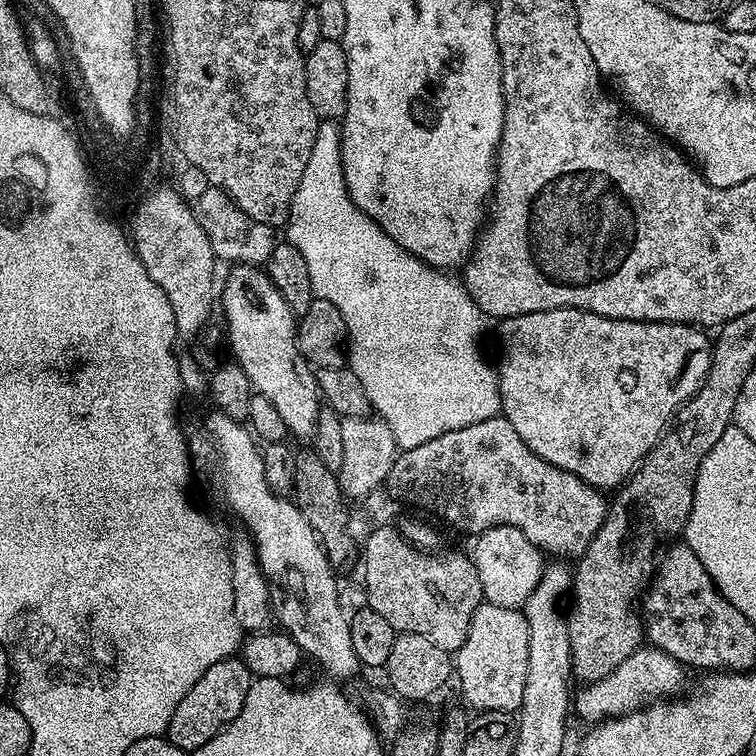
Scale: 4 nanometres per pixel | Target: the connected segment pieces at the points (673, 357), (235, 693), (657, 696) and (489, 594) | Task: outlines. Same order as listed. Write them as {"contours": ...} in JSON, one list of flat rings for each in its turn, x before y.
{"contours":[[[555,308,534,314,506,316,500,324,500,364,495,365,496,378,500,382,500,411,514,426,518,438,538,454,550,466,558,466,578,478,582,478,592,488,616,490,643,464,648,452,657,444,664,429,672,423,675,414,684,401,690,399,702,386,712,361,712,345,707,331,691,324,663,324,649,320,611,320,593,312,583,312,581,308]],[[229,658,214,662,214,666,210,666,210,670,206,670,206,674,202,674,202,678,190,686,186,698,178,702,168,723,168,740,174,742,174,746,178,746,185,754,192,753,198,746,206,746,214,734,238,718,242,702,246,702,246,694,250,694,253,679,252,672,244,665,243,659]],[[641,646,618,670,606,674,606,678,596,680,592,684,581,687,581,692,574,696,574,712,588,723,595,726,605,720,624,716,628,712,636,712,647,708,649,704,663,701,683,693,685,665,678,663,670,654,651,646]],[[494,526,479,533,475,540,474,559,485,601,494,606,523,609,546,567,546,560,540,549,532,545,530,538,526,538,526,534,522,534,522,530,514,526]]]}

